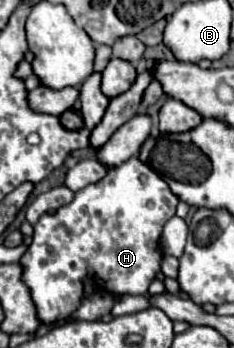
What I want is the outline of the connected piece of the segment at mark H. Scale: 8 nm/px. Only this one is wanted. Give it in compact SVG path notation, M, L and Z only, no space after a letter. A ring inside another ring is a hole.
M130 157L122 165L108 171L104 179L94 185L80 189L72 203L60 207L54 215L42 215L34 225L34 237L28 253L20 259L24 265L24 281L30 287L32 301L36 303L38 317L42 323L60 321L64 323L82 301L82 279L92 277L100 289L112 295L146 295L148 285L160 271L162 251L158 245L162 227L176 215L178 197L170 193L170 187L150 165Z

